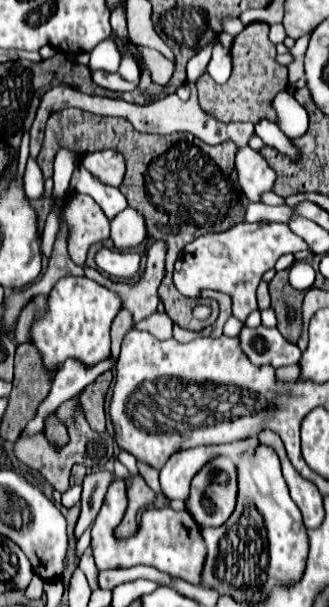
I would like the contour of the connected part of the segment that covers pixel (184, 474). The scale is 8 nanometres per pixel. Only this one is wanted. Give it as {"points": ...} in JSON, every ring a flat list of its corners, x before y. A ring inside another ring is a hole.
{"points":[[247,438,239,442,229,442,221,446,197,446,189,450,175,452,165,466,161,468,159,474,159,484,163,494,169,500,185,500,189,496,189,484,191,478,217,454,227,454,227,456,237,456,253,446,257,446,257,438]]}

